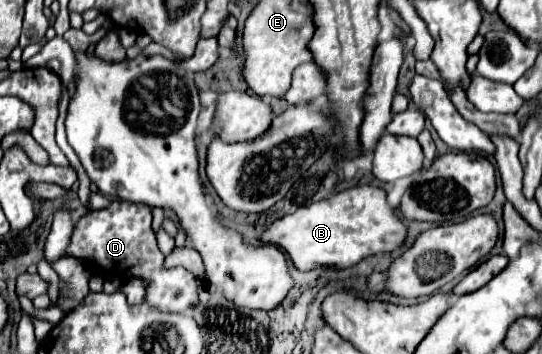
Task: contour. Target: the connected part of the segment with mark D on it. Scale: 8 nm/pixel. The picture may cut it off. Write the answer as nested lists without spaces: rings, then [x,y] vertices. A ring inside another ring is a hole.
[[[114,199],[106,209],[86,211],[74,227],[68,253],[86,261],[92,271],[102,277],[112,277],[114,273],[120,279],[136,277],[146,281],[144,301],[160,313],[186,315],[186,307],[194,307],[200,303],[198,279],[182,267],[164,267],[164,255],[156,245],[156,237],[152,231],[152,213],[148,205]]]

